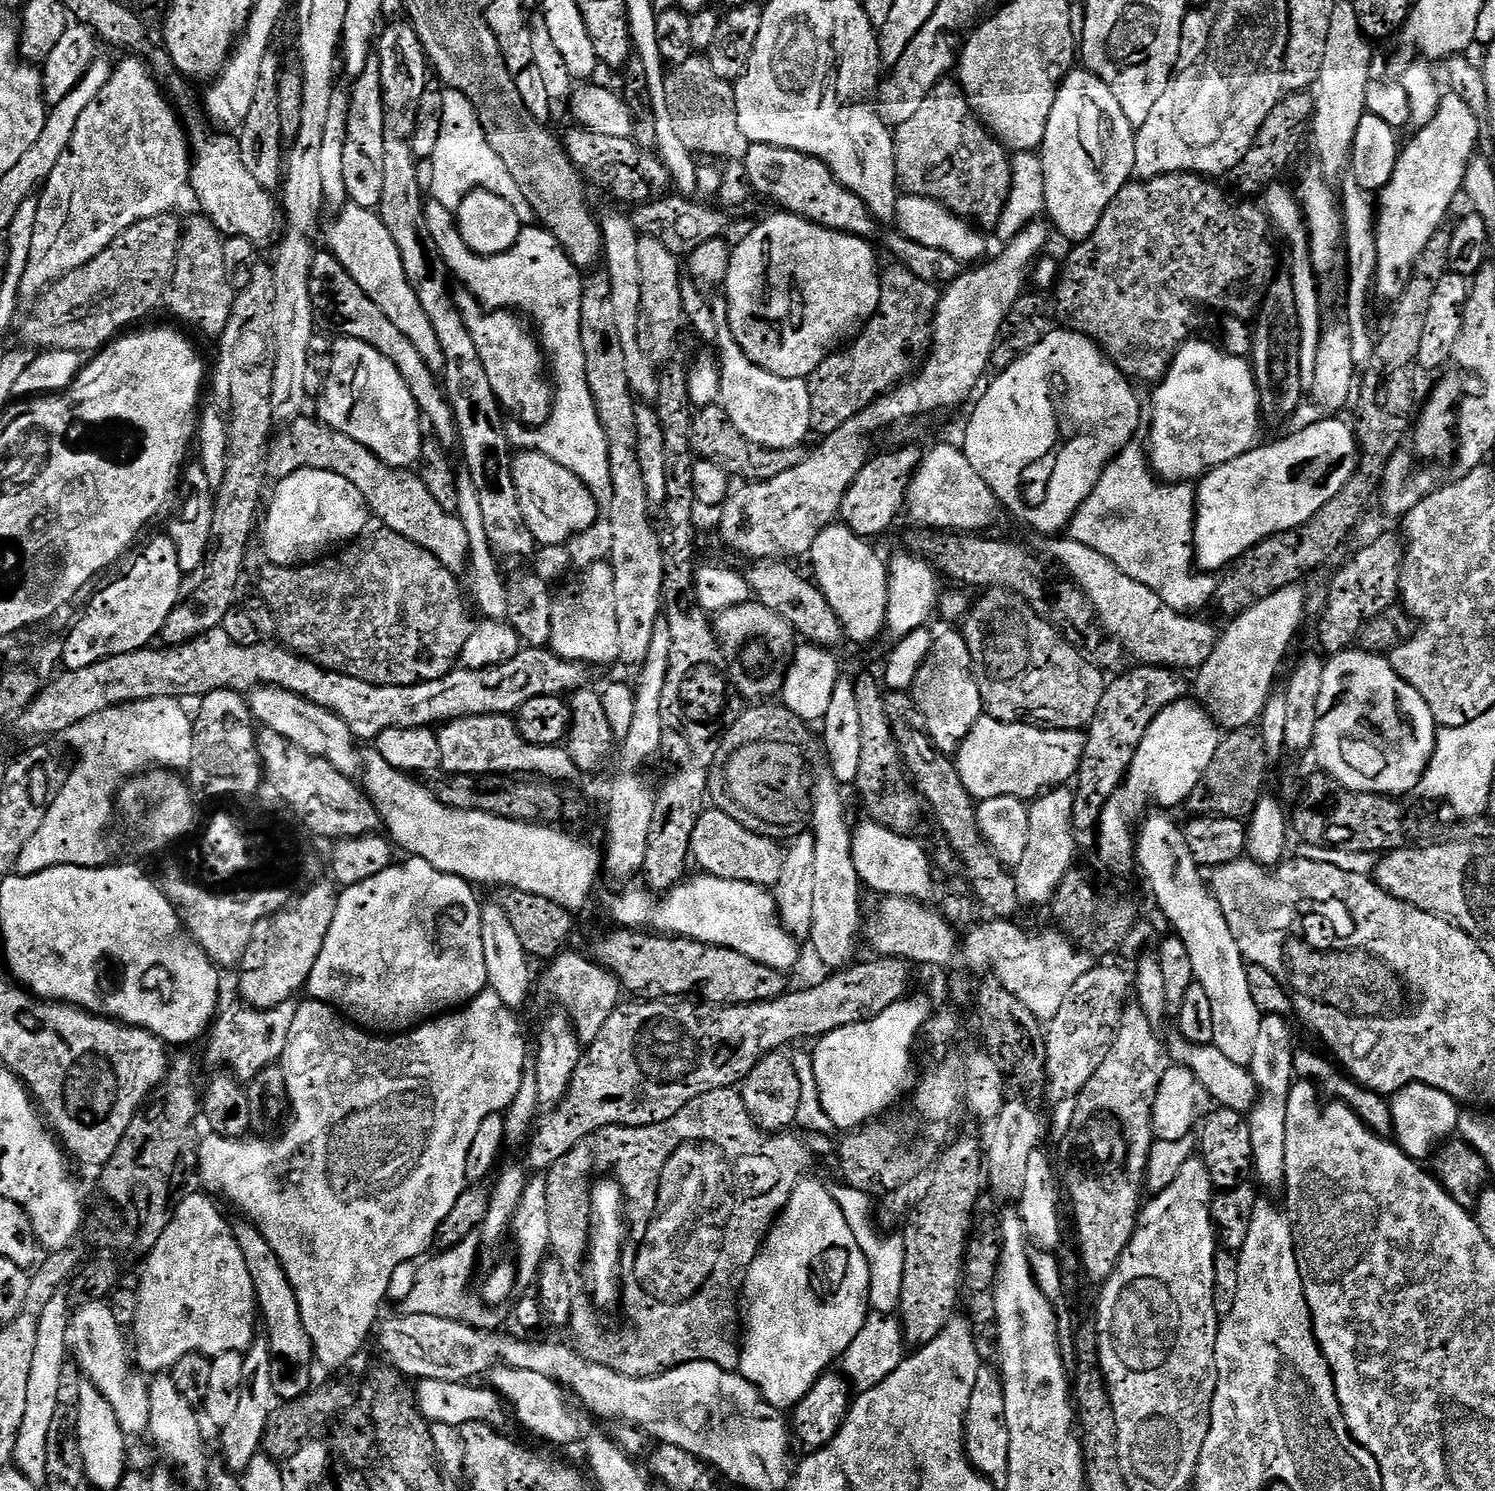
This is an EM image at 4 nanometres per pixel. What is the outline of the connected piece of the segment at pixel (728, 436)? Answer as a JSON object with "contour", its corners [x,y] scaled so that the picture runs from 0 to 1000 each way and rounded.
{"contour":[[[483,271],[469,273],[463,280],[463,302],[468,308],[476,309],[487,317],[488,320],[496,319],[498,323],[508,323],[520,321],[526,315],[533,314],[538,309],[539,303],[537,300],[528,301],[515,301],[498,293],[489,283]]]}

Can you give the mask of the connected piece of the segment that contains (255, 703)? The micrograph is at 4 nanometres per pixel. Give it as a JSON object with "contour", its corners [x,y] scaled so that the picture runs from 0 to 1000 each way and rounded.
{"contour":[[[176,459],[168,463],[167,473],[169,482],[177,488],[190,494],[207,507],[218,509],[226,518],[235,521],[243,514],[243,506],[238,503],[239,497],[232,484],[223,477],[207,471],[193,463]]]}

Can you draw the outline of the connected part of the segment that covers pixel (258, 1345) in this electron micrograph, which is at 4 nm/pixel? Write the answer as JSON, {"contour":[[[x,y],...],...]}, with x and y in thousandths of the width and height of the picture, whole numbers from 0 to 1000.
{"contour":[[[171,897],[163,907],[162,928],[160,942],[155,953],[146,958],[147,971],[150,973],[148,981],[157,988],[162,989],[167,983],[169,978],[175,974],[179,952],[185,941],[183,929],[181,922],[181,903],[179,898]]]}

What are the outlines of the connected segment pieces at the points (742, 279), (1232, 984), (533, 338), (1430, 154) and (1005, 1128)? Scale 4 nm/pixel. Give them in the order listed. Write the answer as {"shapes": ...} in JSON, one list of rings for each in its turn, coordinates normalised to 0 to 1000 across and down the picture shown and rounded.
{"shapes":[[[[520,143],[510,148],[495,164],[492,164],[489,167],[488,184],[486,188],[488,220],[502,243],[506,243],[510,248],[518,250],[520,254],[538,254],[542,252],[544,248],[547,248],[547,245],[557,235],[561,234],[565,229],[569,229],[580,217],[581,214],[586,210],[589,202],[590,182],[588,179],[586,180],[586,169],[583,167],[584,164],[581,162],[577,161],[576,158],[567,158],[563,156],[548,152],[546,150],[542,150],[530,143]]],[[[776,547],[779,547],[771,547],[762,553],[759,579],[771,592],[773,608],[779,612],[786,627],[793,632],[799,659],[803,660],[809,669],[809,677],[812,679],[811,700],[823,710],[823,712],[835,715],[844,682],[841,668],[837,666],[837,660],[835,658],[835,647],[823,625],[817,608],[808,594],[806,586],[792,564],[791,557],[789,555],[787,556],[786,551],[781,548],[783,547]]],[[[312,195],[306,195],[304,201],[306,208],[317,227],[317,232],[320,232],[322,245],[325,245],[325,254],[328,254],[328,259],[330,259],[330,264],[335,272],[340,277],[346,276],[348,279],[346,280],[351,285],[364,284],[369,278],[371,260],[365,252],[365,239],[359,223],[344,209],[325,208]]],[[[967,61],[963,65],[963,70],[957,82],[949,87],[950,89],[942,97],[936,100],[934,110],[932,111],[932,118],[922,129],[922,142],[920,144],[920,190],[920,198],[924,199],[928,203],[933,203],[942,191],[944,186],[944,180],[947,179],[947,174],[951,170],[954,162],[957,162],[964,155],[963,150],[971,137],[971,133],[976,132],[978,129],[979,119],[981,110],[988,101],[989,95],[989,82],[987,80],[981,69],[971,61]]],[[[675,737],[665,748],[659,752],[656,759],[660,780],[660,791],[661,797],[672,806],[680,807],[683,802],[687,788],[687,780],[689,773],[695,769],[694,763],[697,759],[697,754],[692,744],[684,738]]]]}

